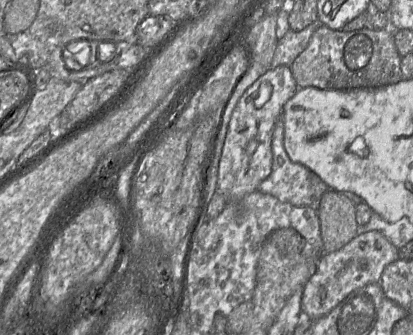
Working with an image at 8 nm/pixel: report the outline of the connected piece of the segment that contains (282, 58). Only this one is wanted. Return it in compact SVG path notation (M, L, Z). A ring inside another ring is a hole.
M316 20L301 31L290 29L287 34L278 40L270 68L290 67L297 56L307 48L313 33L321 26L323 24Z

